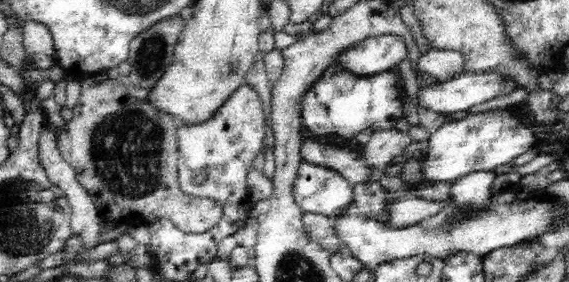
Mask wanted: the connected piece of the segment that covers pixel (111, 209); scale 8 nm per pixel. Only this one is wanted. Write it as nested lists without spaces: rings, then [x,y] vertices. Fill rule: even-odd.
[[[84,76],[81,80],[81,94],[78,98],[77,106],[72,108],[73,116],[70,121],[54,123],[59,153],[65,162],[73,166],[76,174],[76,181],[79,182],[88,191],[91,201],[99,207],[99,216],[102,222],[114,222],[114,224],[129,224],[144,223],[149,225],[157,220],[167,220],[173,223],[175,227],[188,234],[204,234],[207,230],[213,228],[219,223],[222,218],[223,206],[215,199],[199,199],[195,196],[189,196],[182,191],[178,180],[178,136],[177,120],[171,114],[167,114],[157,106],[153,106],[151,102],[146,100],[136,99],[127,93],[127,86],[123,85],[119,79],[105,79],[100,82],[93,80],[92,76]]]

